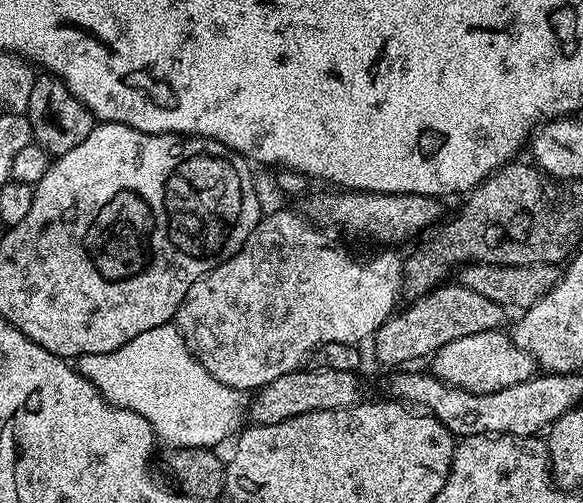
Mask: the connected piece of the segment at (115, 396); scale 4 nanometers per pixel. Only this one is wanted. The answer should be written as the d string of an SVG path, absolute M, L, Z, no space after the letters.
M175 323L154 326L154 330L146 330L146 334L138 334L126 346L114 350L110 354L86 354L79 357L78 370L100 391L114 406L134 410L134 414L142 414L146 422L150 422L152 432L157 441L173 448L211 448L215 449L224 439L235 437L241 431L239 416L246 412L246 400L243 400L241 389L231 388L206 370L202 362L198 362L192 351L186 346L179 328Z

